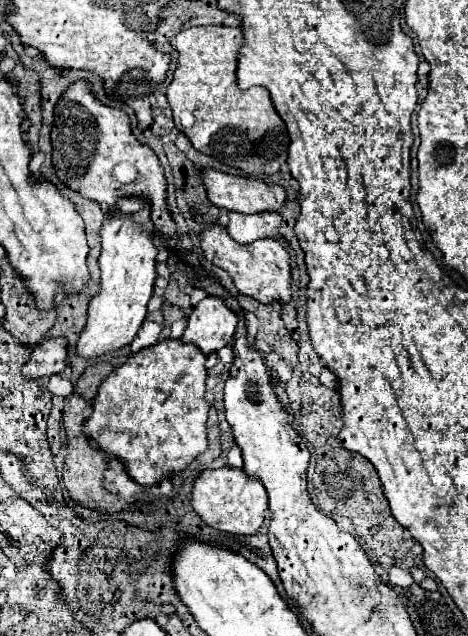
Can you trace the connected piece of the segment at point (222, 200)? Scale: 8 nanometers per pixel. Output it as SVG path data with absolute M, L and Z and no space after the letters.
M204 168L200 172L202 182L208 190L208 200L224 210L234 210L234 212L244 212L244 214L254 214L254 212L264 212L264 210L280 210L286 200L286 192L278 184L268 184L258 178L246 178L246 176L232 176L226 172L220 172L216 168Z

